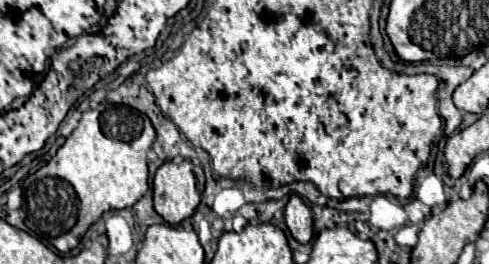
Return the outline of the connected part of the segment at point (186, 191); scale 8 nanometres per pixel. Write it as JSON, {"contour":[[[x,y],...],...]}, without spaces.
{"contour":[[[184,160],[180,164],[176,162],[164,162],[154,176],[154,208],[156,212],[168,222],[168,224],[180,224],[184,218],[190,218],[200,204],[204,190],[202,170],[194,166],[190,160]]]}

